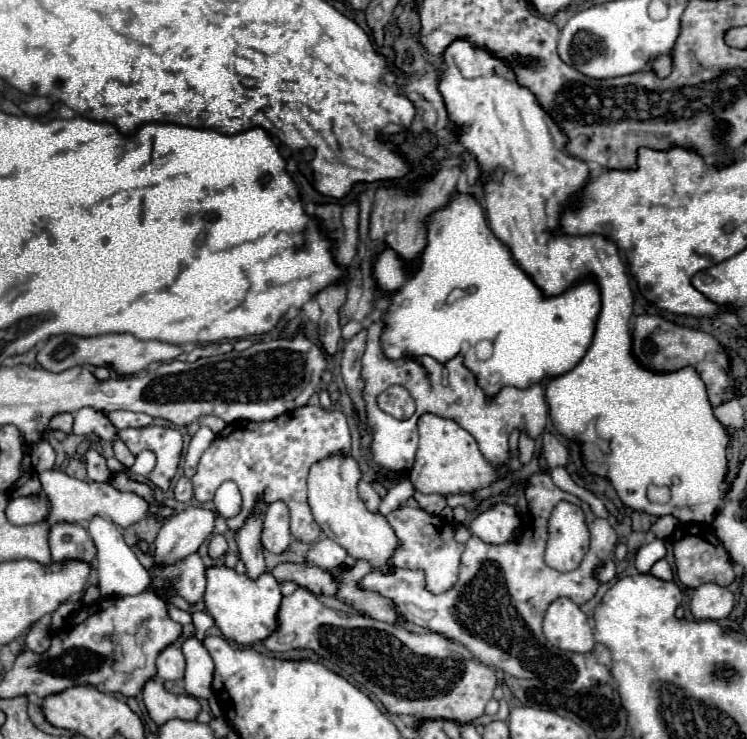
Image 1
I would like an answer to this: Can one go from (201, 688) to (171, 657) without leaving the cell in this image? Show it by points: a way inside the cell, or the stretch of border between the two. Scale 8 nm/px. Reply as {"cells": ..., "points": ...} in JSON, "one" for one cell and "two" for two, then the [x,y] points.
{"cells":"two","points":[[182,649],[186,660],[186,670],[184,675],[184,681],[182,683]]}

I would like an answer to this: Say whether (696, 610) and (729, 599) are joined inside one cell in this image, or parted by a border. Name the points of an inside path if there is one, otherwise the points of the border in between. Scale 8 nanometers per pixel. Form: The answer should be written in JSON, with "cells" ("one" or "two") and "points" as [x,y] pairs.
{"cells":"one","points":[[706,610]]}

